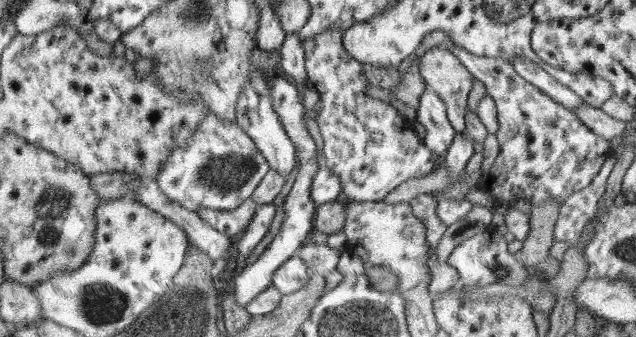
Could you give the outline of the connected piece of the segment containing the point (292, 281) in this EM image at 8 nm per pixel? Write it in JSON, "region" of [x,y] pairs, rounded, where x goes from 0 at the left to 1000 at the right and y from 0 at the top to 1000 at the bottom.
{"region":[[[464,757],[447,780],[429,816],[431,852],[440,864],[442,875],[462,872],[469,858],[484,849],[484,786],[469,757]]]}

